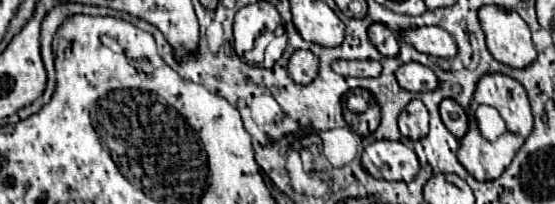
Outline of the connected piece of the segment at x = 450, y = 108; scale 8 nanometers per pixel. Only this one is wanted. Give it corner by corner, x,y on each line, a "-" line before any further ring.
445,100
441,102
441,118
443,118
443,124
447,126
447,130
455,136
455,138
463,138
467,128
469,128
469,118
465,114
465,110
453,102
453,100

